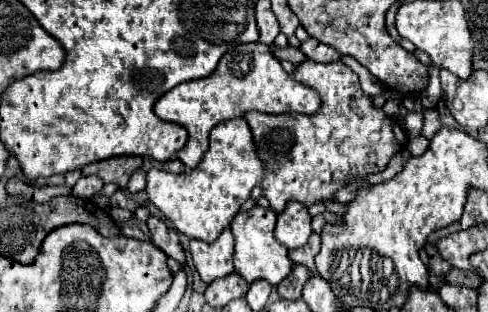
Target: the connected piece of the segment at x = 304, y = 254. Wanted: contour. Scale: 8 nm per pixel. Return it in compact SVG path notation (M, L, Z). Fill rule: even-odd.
M312 234L308 244L304 244L298 250L290 250L290 258L294 258L294 264L304 264L310 272L316 272L314 256L318 254L318 250L320 250L320 236Z

